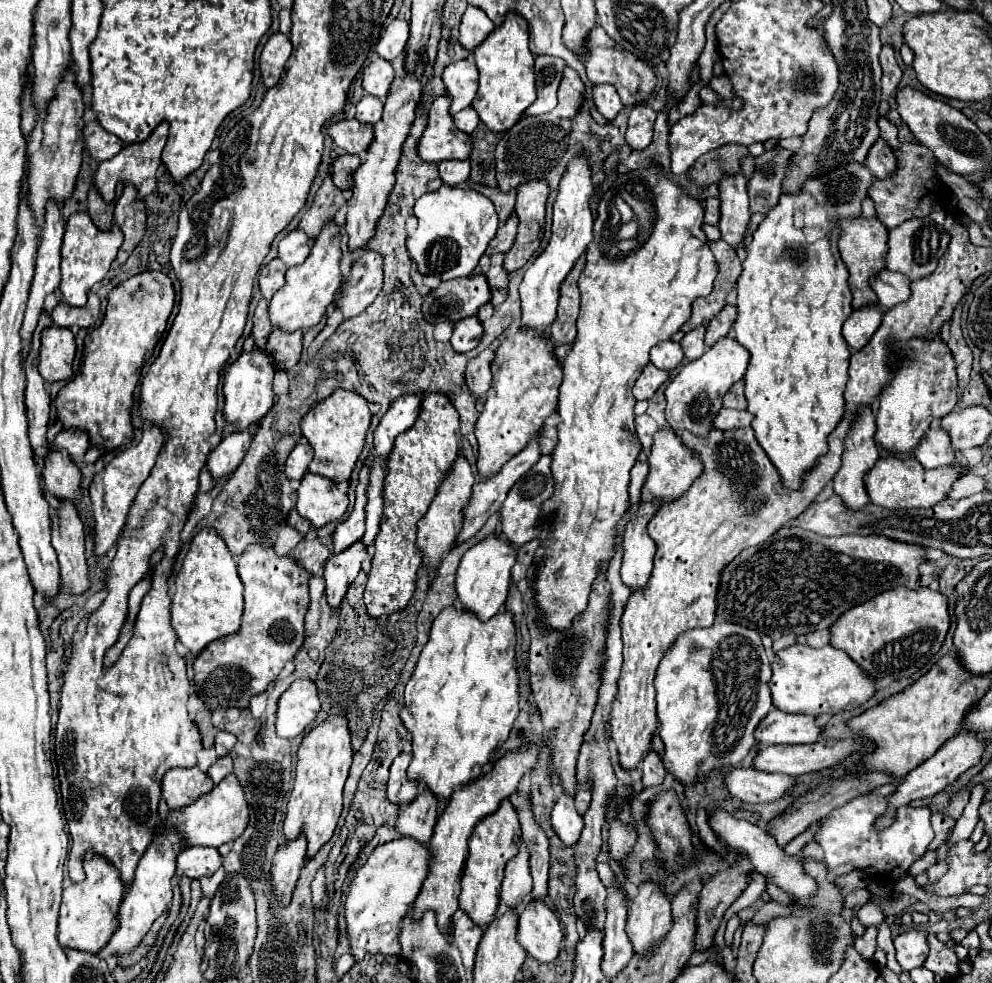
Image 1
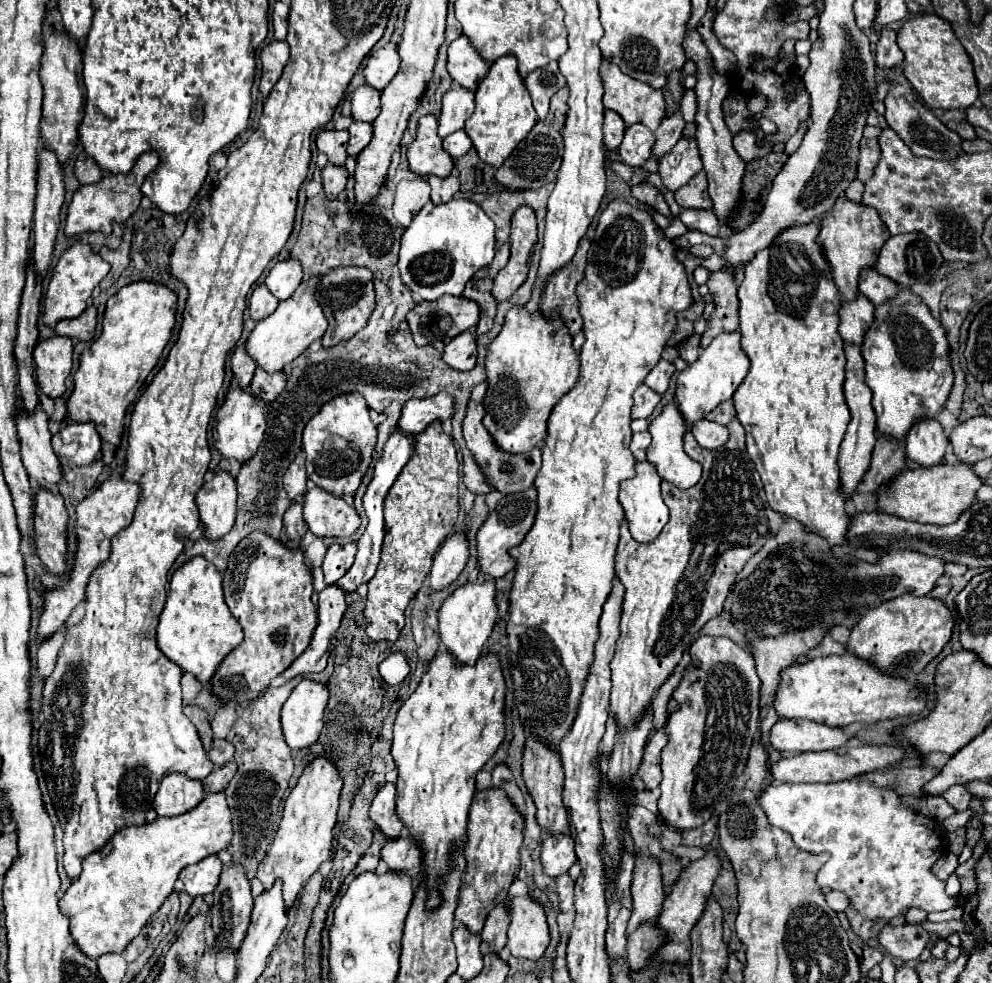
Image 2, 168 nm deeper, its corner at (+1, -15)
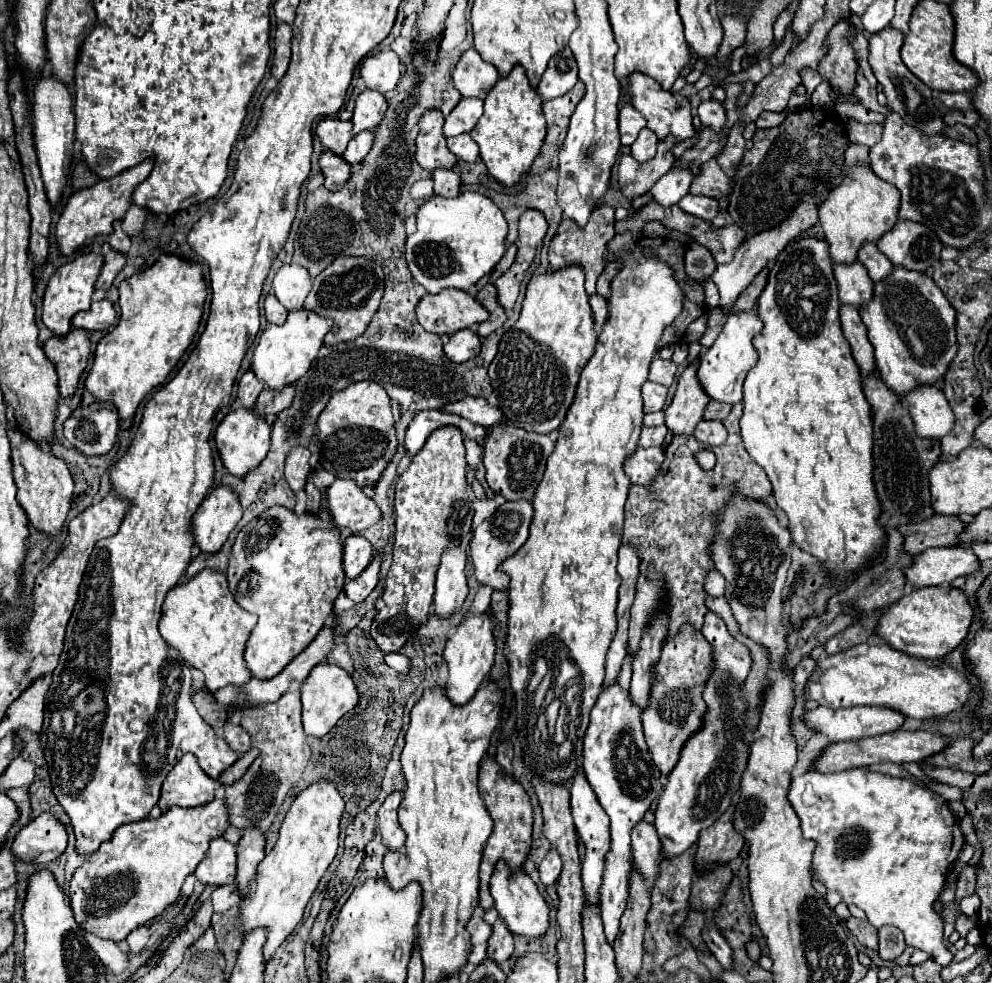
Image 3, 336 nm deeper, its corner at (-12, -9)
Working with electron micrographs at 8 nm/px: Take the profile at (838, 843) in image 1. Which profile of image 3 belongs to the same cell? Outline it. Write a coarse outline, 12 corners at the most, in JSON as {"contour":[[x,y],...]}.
{"contour":[[868,768],[788,800],[812,876],[942,966],[948,802]]}

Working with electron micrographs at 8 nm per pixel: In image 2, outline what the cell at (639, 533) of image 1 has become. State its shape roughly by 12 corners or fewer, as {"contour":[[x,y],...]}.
{"contour":[[637,462],[619,500],[637,542],[651,542],[669,520],[651,462]]}

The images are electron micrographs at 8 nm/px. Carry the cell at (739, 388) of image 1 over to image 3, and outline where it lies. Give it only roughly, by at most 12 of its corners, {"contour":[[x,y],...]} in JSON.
{"contour":[[708,402],[704,418],[724,420],[732,404]]}

